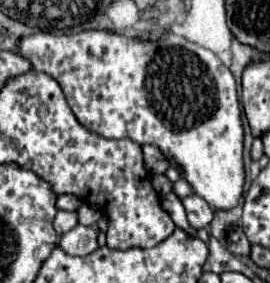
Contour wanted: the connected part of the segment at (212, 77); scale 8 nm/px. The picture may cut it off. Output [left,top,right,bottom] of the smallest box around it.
[17,30,245,210]

